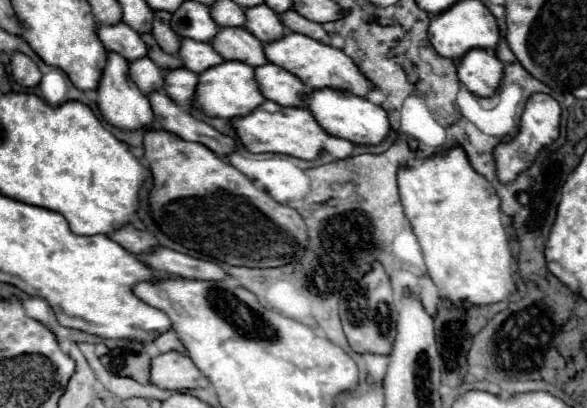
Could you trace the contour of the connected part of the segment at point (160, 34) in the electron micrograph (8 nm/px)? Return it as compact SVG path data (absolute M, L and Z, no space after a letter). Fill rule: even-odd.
M154 20L152 22L152 36L158 42L158 46L168 52L168 54L176 54L178 46L180 46L180 36L176 36L176 32L170 28L168 22L162 20Z

